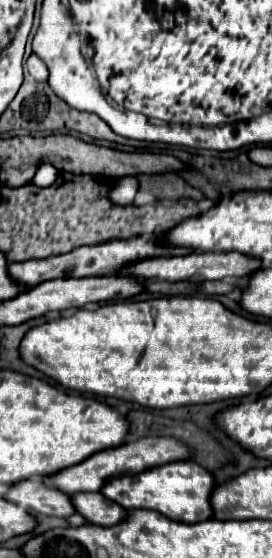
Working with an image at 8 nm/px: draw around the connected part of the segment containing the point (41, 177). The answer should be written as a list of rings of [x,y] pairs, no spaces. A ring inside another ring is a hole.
[[[40,163],[38,171],[34,175],[34,185],[38,185],[38,187],[50,187],[56,181],[56,175],[58,175],[58,171],[50,163]]]

